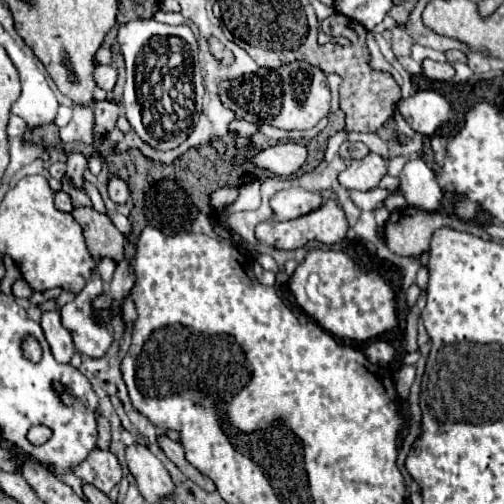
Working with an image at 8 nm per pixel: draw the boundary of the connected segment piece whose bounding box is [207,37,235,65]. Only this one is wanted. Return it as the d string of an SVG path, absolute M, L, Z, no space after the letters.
M207 37L207 43L209 43L209 51L211 51L211 55L213 55L221 65L231 65L231 63L235 61L233 53L231 53L221 41L217 41L215 37Z

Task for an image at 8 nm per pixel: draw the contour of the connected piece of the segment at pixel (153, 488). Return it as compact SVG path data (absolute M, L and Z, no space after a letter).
M133 443L125 447L125 461L129 471L135 475L137 489L149 503L173 495L173 481L165 465L145 445Z

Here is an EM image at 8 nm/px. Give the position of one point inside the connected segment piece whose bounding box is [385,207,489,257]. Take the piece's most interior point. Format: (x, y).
(408, 231)

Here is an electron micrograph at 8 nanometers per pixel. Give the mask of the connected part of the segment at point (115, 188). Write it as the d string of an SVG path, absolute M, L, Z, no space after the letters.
M111 177L109 179L109 197L115 205L125 205L129 201L129 187L123 179Z

